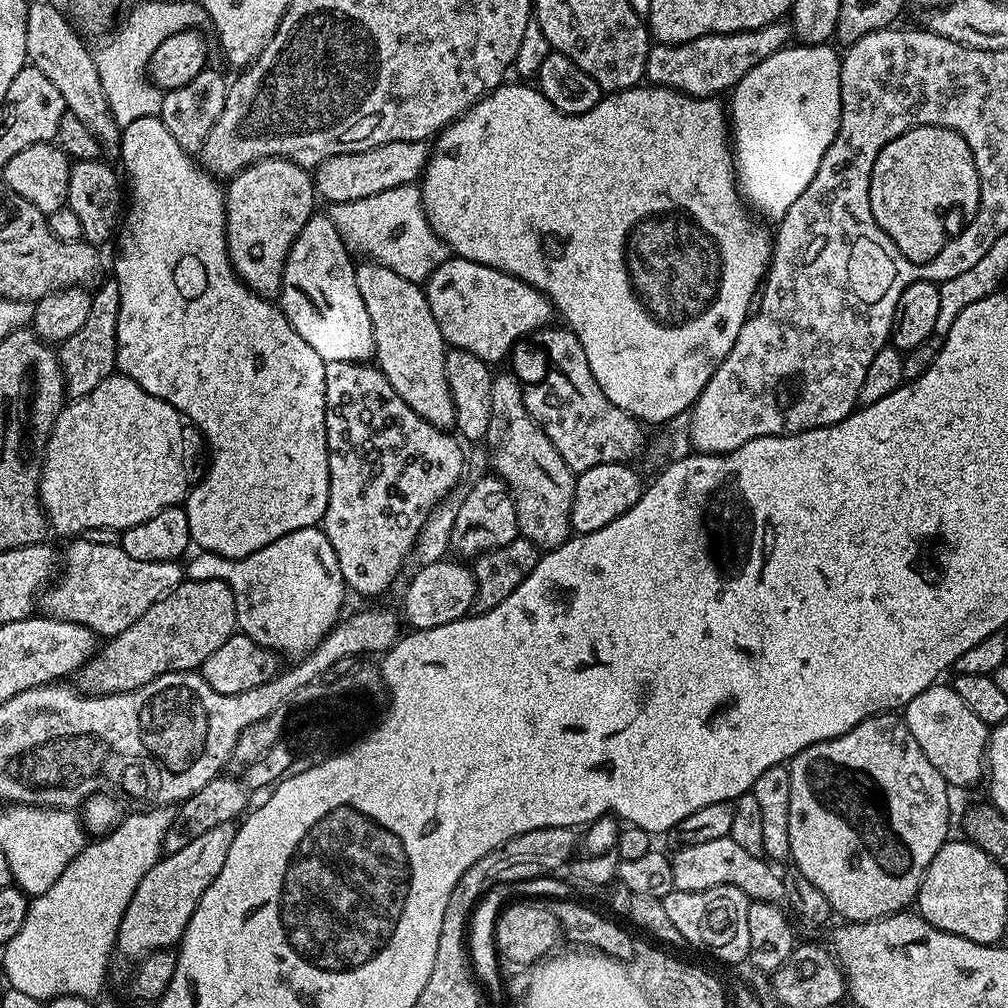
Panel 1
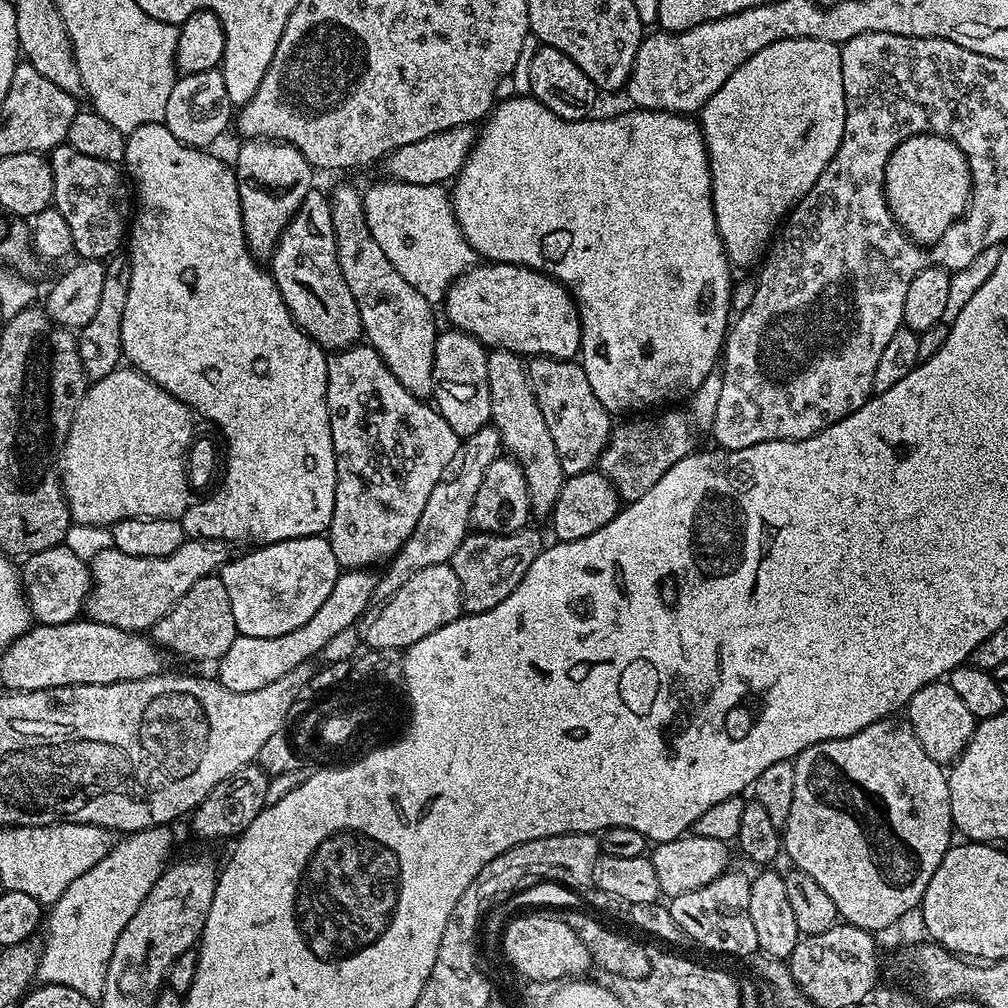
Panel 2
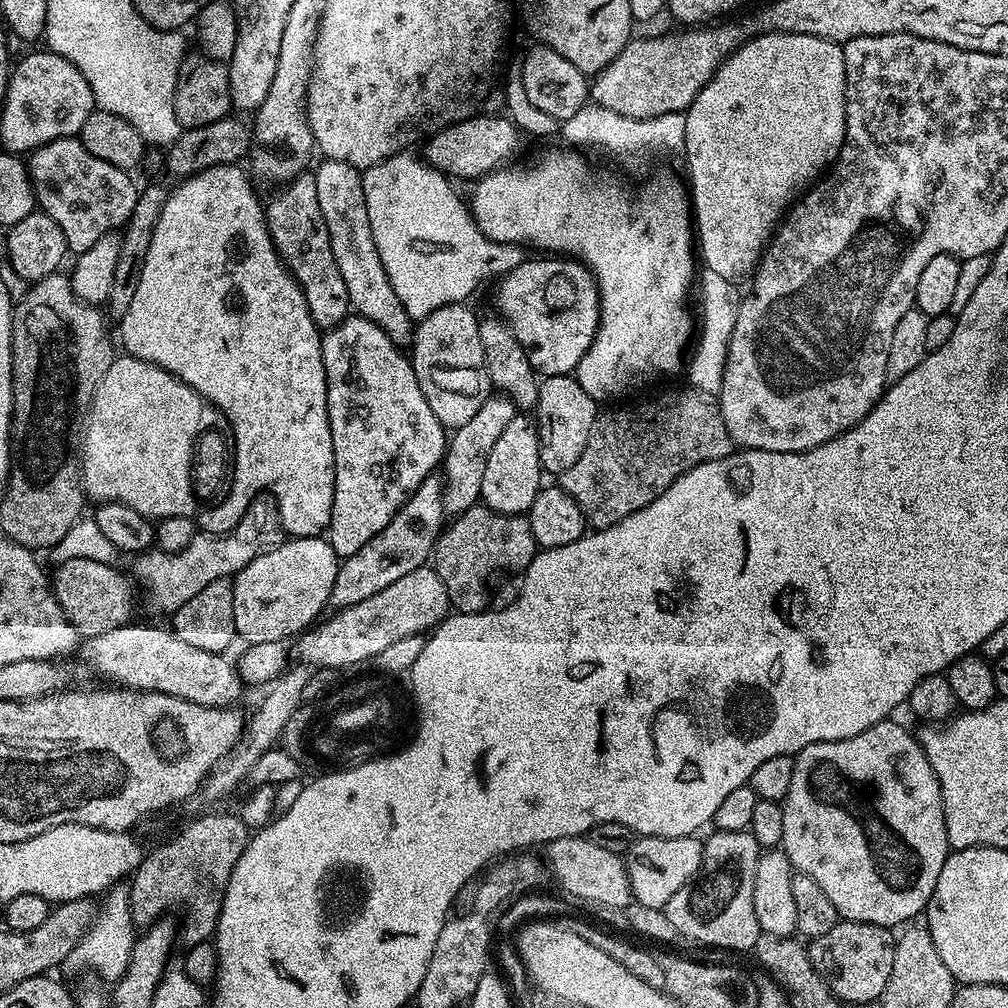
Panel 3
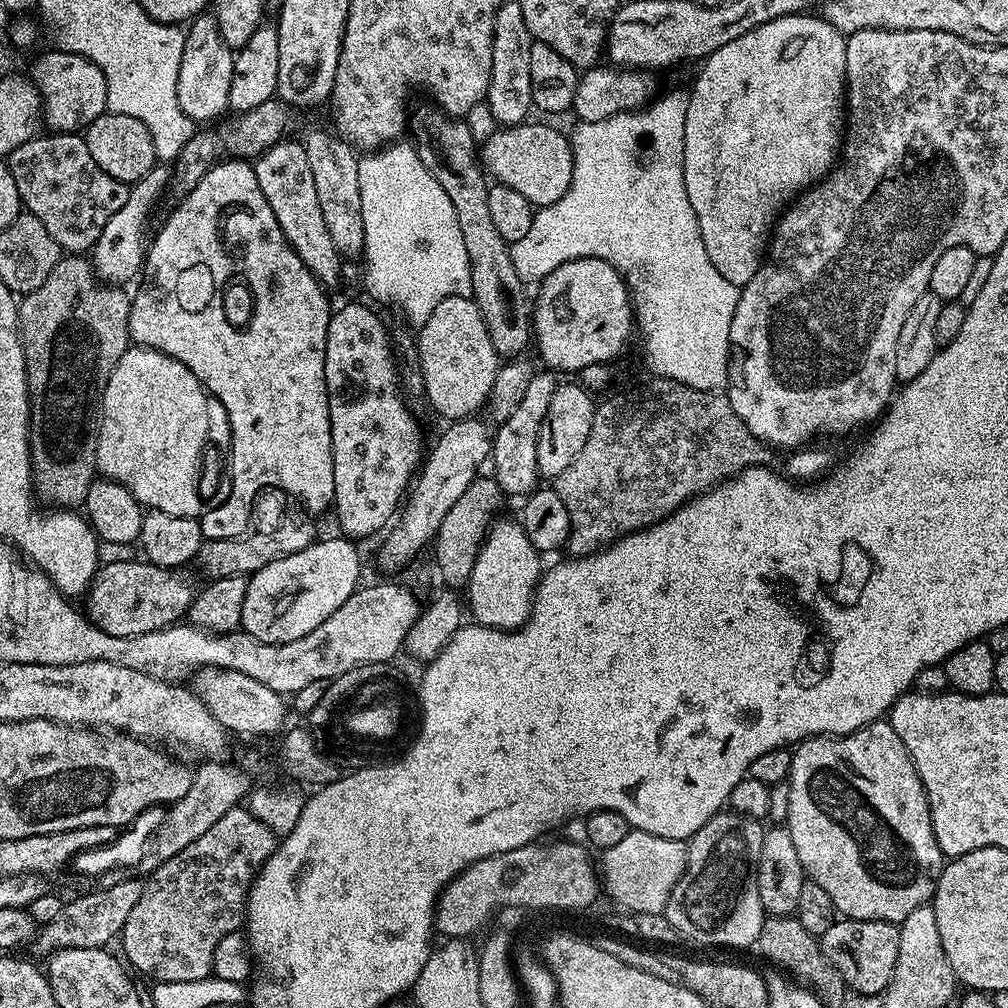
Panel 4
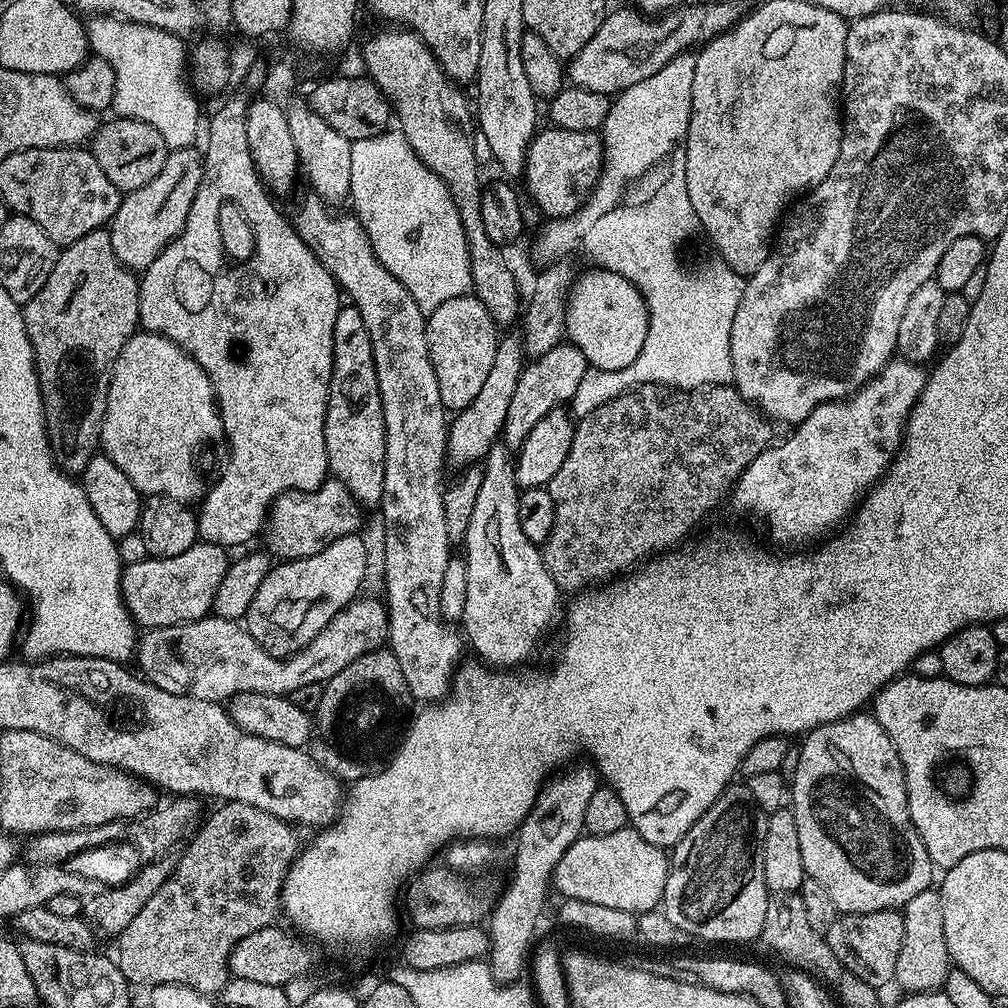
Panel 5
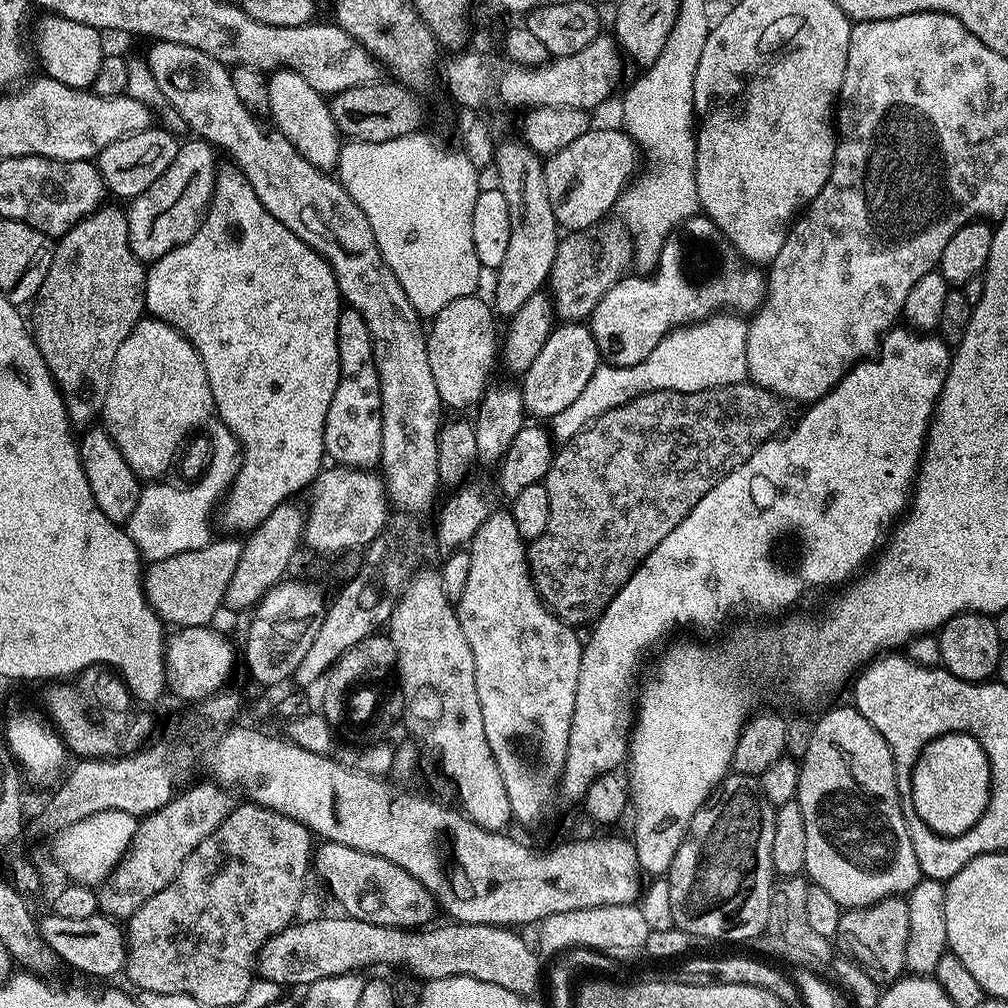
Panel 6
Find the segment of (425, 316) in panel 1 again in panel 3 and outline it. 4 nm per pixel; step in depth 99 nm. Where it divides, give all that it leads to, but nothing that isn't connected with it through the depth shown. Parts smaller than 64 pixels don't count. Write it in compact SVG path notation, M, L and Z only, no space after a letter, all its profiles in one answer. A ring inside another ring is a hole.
M327 158L319 162L321 164L317 163L314 168L318 207L322 210L322 218L326 218L326 230L330 230L334 262L338 262L338 270L342 270L342 282L346 282L351 311L377 324L392 341L411 341L414 322L406 314L398 294L394 294L394 286L390 286L390 278L386 278L382 258L378 258L378 246L374 246L370 214L366 214L366 194L361 169Z

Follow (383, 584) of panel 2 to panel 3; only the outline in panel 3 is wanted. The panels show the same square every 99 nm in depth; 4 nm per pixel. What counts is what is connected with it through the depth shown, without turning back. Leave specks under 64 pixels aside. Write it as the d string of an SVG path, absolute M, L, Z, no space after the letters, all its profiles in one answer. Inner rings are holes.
M493 394L486 402L482 402L482 410L462 426L453 431L449 437L448 449L442 465L443 504L447 515L457 516L479 503L483 472L490 449L498 442L499 437L510 426L510 422L518 415L518 409L507 396Z

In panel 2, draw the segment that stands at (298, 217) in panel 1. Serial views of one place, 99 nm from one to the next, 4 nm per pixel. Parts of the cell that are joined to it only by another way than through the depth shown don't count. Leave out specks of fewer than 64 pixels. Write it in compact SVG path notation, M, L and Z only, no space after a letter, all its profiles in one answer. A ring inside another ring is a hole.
M248 138L243 143L236 152L234 163L242 226L248 248L257 261L264 262L271 257L282 230L286 230L298 206L302 206L302 198L313 191L314 169L311 162L292 144L263 138Z

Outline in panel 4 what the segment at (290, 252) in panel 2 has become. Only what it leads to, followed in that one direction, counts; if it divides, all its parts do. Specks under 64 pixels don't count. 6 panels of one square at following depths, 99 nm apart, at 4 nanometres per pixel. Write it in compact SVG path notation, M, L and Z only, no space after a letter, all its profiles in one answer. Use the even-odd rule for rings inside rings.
M299 139L279 140L255 157L254 167L258 186L262 186L262 194L266 194L266 202L270 202L270 210L274 210L274 218L278 218L278 226L282 226L282 234L286 234L286 242L290 242L294 254L302 258L306 270L314 274L318 283L325 286L338 283L342 257L334 246L334 238L330 238L330 230L326 230L326 222L322 219L322 205L318 203L318 194L314 191L314 173L310 170L310 158L306 158L303 143Z

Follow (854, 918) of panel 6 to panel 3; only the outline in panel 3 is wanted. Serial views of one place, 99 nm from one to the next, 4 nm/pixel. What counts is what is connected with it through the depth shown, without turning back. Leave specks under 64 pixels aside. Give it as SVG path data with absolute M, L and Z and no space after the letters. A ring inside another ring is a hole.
M841 919L834 930L807 945L814 970L828 983L836 997L848 1006L854 1002L879 1001L886 990L886 982L890 982L890 970L894 970L895 949L896 936L892 928L845 919Z

